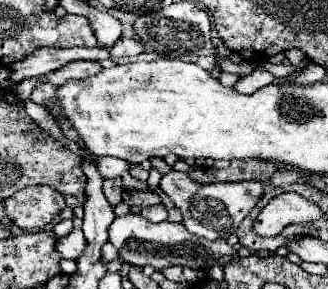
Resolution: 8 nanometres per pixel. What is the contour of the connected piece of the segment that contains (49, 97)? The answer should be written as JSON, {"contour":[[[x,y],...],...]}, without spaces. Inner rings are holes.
{"contour":[[[49,83],[37,85],[37,89],[31,95],[31,101],[39,103],[43,107],[49,107],[49,103],[53,103],[53,99],[57,99],[57,87],[55,85],[49,85]]]}

